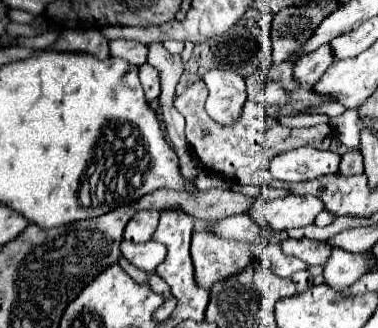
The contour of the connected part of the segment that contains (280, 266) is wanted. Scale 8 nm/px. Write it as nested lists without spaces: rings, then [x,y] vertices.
[[[277,244],[277,248],[279,248],[279,252],[277,252],[277,256],[273,258],[273,262],[271,262],[271,270],[273,270],[277,276],[289,278],[289,276],[293,276],[295,272],[301,272],[301,270],[307,270],[307,268],[309,268],[309,264],[303,264],[299,258],[287,256],[287,254],[281,250],[281,244]]]

